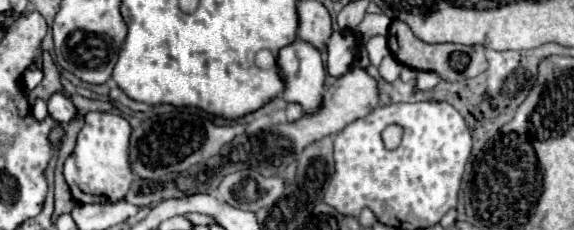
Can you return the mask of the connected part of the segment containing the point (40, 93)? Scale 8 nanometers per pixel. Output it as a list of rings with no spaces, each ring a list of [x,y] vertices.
[[[44,52],[44,80],[32,90],[28,92],[28,100],[34,102],[36,98],[42,98],[42,100],[48,100],[52,94],[56,92],[62,92],[62,82],[60,82],[60,74],[58,74],[58,68],[52,64],[52,58],[48,52]]]

